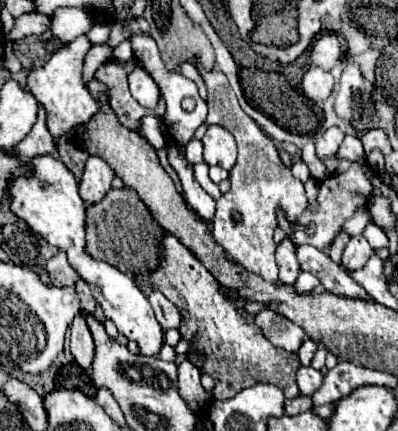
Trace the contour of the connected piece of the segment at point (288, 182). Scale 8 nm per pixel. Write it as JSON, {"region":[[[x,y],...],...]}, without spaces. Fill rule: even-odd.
{"region":[[[194,59],[194,65],[202,77],[202,81],[208,87],[208,119],[206,125],[220,125],[228,129],[238,143],[238,161],[230,169],[230,183],[232,189],[224,193],[216,201],[216,215],[214,215],[214,227],[212,235],[226,249],[232,261],[238,261],[242,267],[262,275],[266,281],[274,283],[278,281],[278,267],[274,261],[276,243],[272,239],[272,233],[278,225],[278,209],[282,209],[288,217],[298,217],[308,207],[306,193],[302,181],[292,177],[290,169],[282,165],[276,145],[272,139],[266,137],[266,133],[240,109],[234,91],[228,85],[228,79],[222,71],[210,69],[206,71],[198,59]],[[238,211],[242,215],[240,221],[232,217],[232,213]]]}

